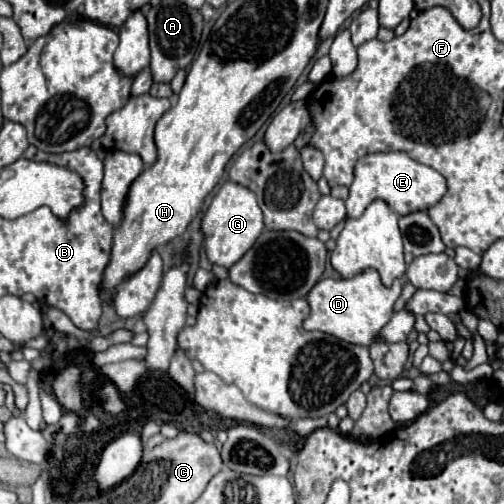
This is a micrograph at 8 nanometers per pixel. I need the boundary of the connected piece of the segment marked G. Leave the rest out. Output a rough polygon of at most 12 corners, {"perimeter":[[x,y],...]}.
{"perimeter":[[227,181],[201,227],[209,261],[231,267],[261,235],[253,191]]}

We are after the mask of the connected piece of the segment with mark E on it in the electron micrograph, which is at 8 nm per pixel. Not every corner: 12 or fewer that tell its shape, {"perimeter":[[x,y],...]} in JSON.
{"perimeter":[[405,153],[357,161],[347,217],[371,201],[397,215],[427,211],[447,179]]}

